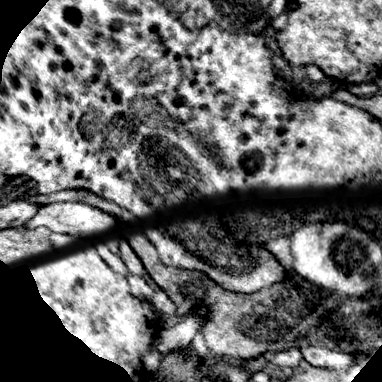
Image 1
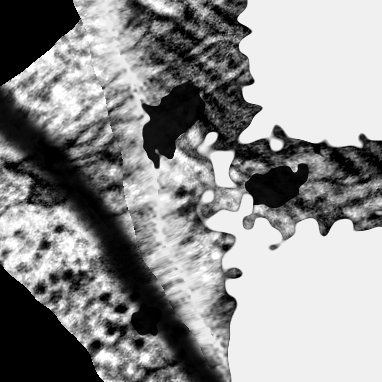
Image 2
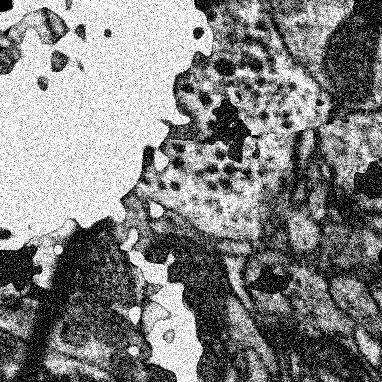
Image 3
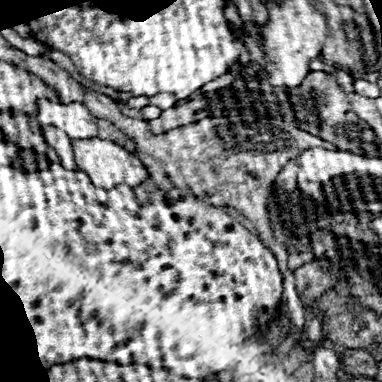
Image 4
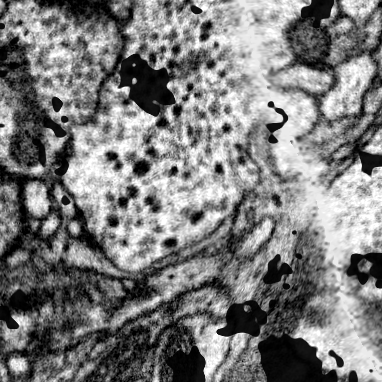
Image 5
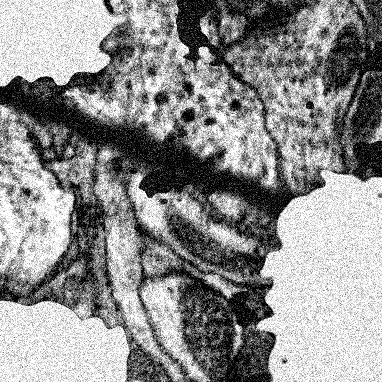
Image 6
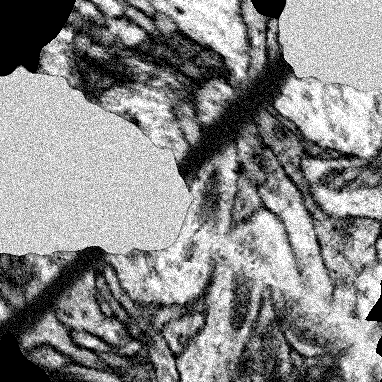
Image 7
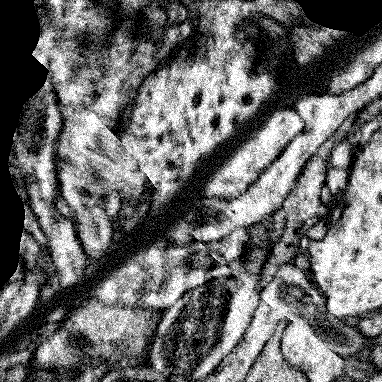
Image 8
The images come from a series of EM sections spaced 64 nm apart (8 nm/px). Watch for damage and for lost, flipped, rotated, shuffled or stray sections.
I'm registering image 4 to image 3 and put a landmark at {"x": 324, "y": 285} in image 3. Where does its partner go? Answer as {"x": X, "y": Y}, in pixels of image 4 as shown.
{"x": 341, "y": 340}

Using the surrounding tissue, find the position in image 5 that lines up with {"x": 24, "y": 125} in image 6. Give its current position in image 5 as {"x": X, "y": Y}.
{"x": 367, "y": 137}

